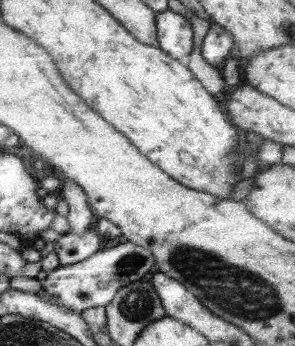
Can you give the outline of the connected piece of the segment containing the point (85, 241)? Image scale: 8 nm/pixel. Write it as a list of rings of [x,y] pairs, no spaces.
[[[95,220],[82,234],[60,235],[54,245],[54,252],[58,255],[61,266],[85,261],[99,249],[101,249],[101,237]]]

